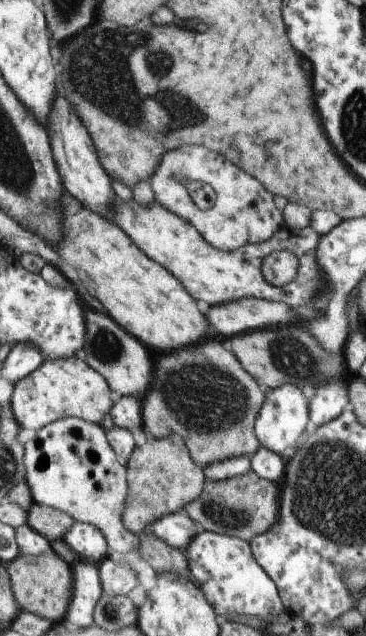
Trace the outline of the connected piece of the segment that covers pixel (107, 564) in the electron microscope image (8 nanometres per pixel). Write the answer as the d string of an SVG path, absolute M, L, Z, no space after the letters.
M104 559L99 567L99 579L103 595L128 596L137 584L137 578L125 562L112 562Z

